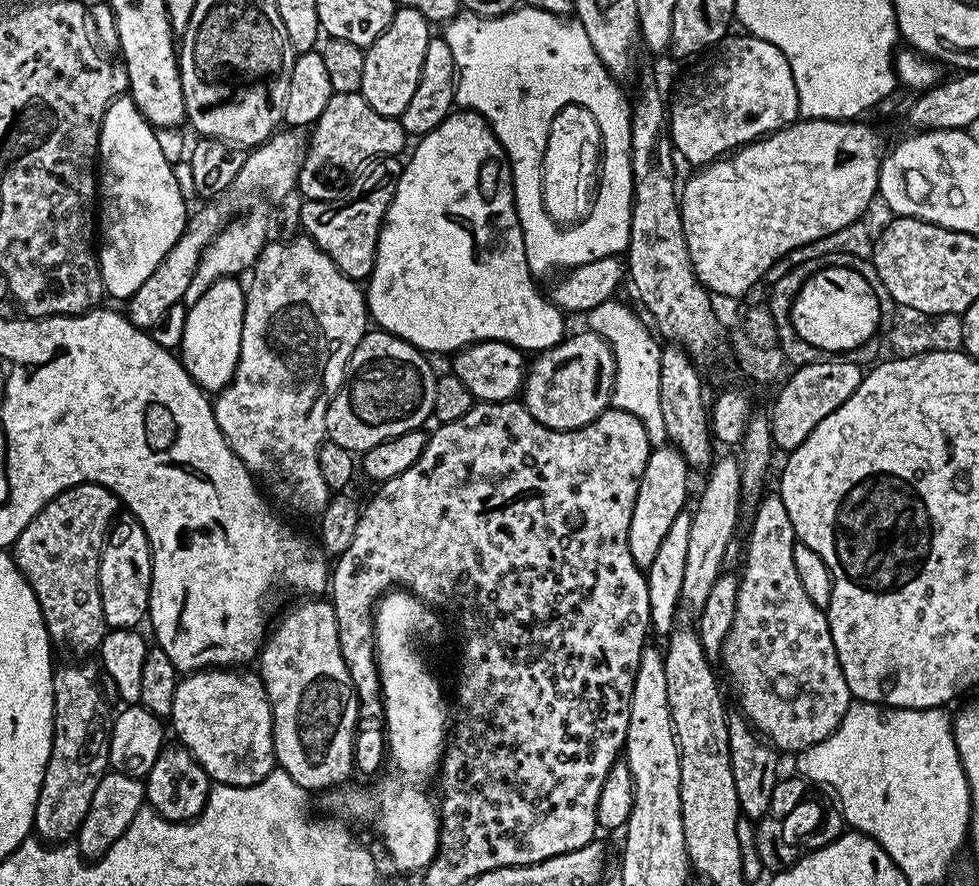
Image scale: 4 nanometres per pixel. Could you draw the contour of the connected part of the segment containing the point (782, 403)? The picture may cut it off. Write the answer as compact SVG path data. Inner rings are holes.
M822 358L813 364L801 364L793 372L796 373L781 386L770 411L772 443L784 454L802 446L810 430L814 430L826 414L834 414L834 410L838 410L838 406L842 406L864 380L862 368L852 358Z

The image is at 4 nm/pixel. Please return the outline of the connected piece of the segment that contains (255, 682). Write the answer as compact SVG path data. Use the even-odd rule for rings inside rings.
M223 667L185 675L174 694L172 728L181 745L206 770L209 781L245 788L262 782L277 767L272 741L272 707L264 689L264 681L252 670L225 670Z

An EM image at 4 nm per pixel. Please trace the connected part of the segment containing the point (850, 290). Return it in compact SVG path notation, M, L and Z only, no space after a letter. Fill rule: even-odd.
M852 266L820 267L805 279L790 305L790 319L794 322L794 330L798 330L798 338L810 342L810 346L820 349L821 353L852 354L855 348L862 347L880 328L879 302L872 289L873 281L867 280Z

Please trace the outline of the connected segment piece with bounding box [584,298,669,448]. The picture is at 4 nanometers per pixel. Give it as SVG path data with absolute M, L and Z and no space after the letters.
M613 298L602 302L584 316L587 329L598 333L610 345L614 354L615 384L611 394L611 407L634 414L643 422L652 447L665 447L669 439L659 405L662 346L649 325L646 322L645 325L626 305L618 301L619 299Z

